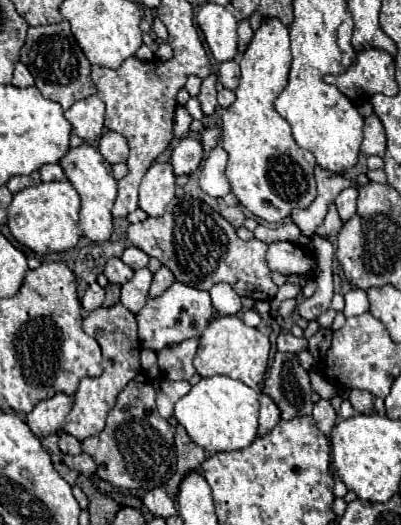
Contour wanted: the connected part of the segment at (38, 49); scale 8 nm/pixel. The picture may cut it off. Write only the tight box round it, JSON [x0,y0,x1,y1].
[20,21,96,109]

